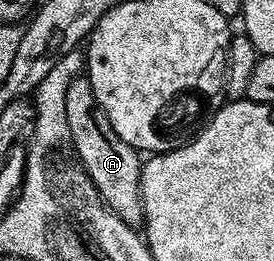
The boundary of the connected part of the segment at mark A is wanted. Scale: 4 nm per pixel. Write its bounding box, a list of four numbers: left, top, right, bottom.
[65,75,143,229]

